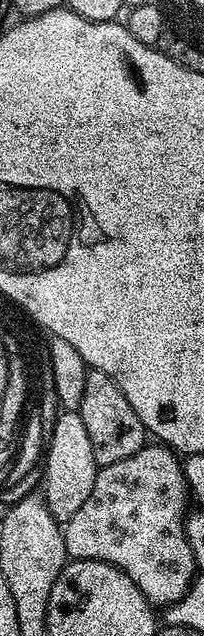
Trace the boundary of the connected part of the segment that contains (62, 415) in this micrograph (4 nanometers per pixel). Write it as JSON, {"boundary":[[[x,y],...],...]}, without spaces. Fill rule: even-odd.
{"boundary":[[[62,411],[57,414],[54,425],[48,432],[48,444],[44,449],[44,465],[46,461],[46,478],[42,481],[41,496],[46,498],[46,506],[59,523],[65,523],[80,511],[84,499],[92,491],[92,483],[96,483],[99,465],[96,455],[92,455],[92,442],[88,439],[88,431],[84,427],[84,419],[76,411]]]}

